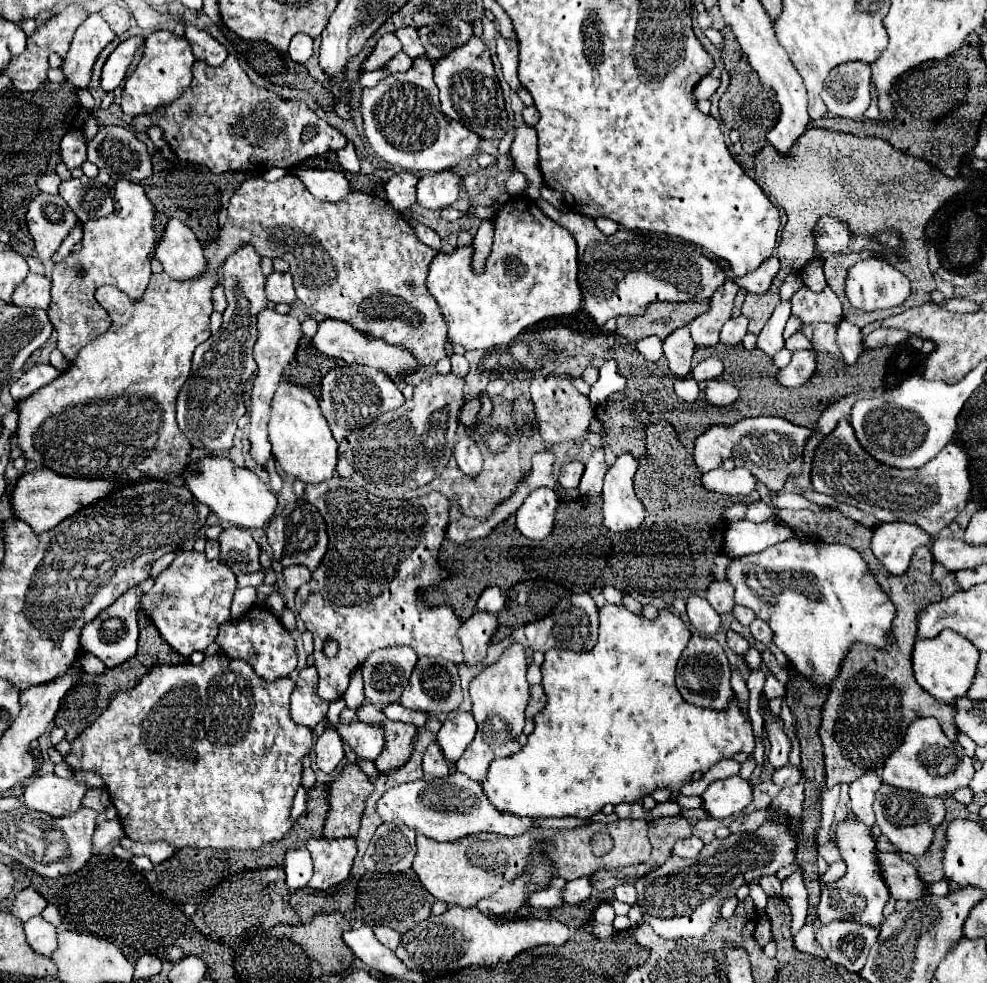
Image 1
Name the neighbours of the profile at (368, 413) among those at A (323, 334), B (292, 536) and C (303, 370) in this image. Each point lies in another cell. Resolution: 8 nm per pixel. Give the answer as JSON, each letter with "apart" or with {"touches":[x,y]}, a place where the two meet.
{"A":{"touches":[370,367]},"B":"apart","C":{"touches":[323,377]}}

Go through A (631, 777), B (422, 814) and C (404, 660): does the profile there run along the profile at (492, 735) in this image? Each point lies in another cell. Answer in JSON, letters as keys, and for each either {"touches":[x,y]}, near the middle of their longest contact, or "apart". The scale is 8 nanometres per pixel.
{"A":{"touches":[495,759]},"B":{"touches":[467,775]},"C":"apart"}

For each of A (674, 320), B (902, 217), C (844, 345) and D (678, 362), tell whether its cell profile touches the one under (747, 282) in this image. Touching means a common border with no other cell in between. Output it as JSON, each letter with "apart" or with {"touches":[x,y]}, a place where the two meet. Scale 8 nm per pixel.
{"A":"apart","B":{"touches":[772,278]},"C":"apart","D":"apart"}

